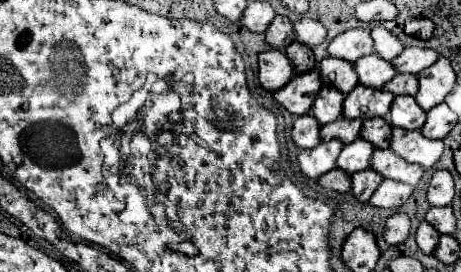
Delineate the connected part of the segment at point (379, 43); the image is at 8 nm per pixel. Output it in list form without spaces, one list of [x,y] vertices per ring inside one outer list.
[[[374,27],[372,29],[372,37],[374,37],[374,49],[376,49],[376,53],[380,57],[384,57],[386,61],[396,59],[402,53],[402,49],[404,49],[402,41],[398,37],[394,37],[394,33],[388,31],[386,27]]]

